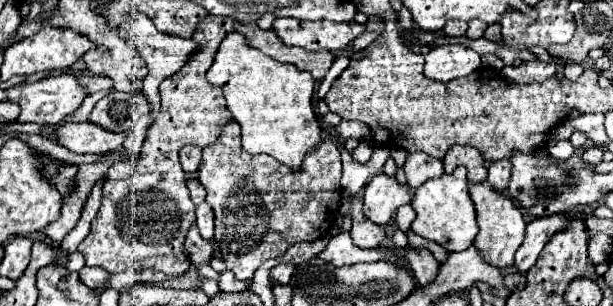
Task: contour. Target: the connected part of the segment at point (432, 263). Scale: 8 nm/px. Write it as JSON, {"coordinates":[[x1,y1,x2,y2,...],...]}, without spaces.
{"coordinates":[[408,248,406,258,410,262,410,268,414,272,414,278,418,282,418,286,428,286,434,282,434,278,438,276,440,270,440,262,434,258,434,254,430,250,414,250]]}

